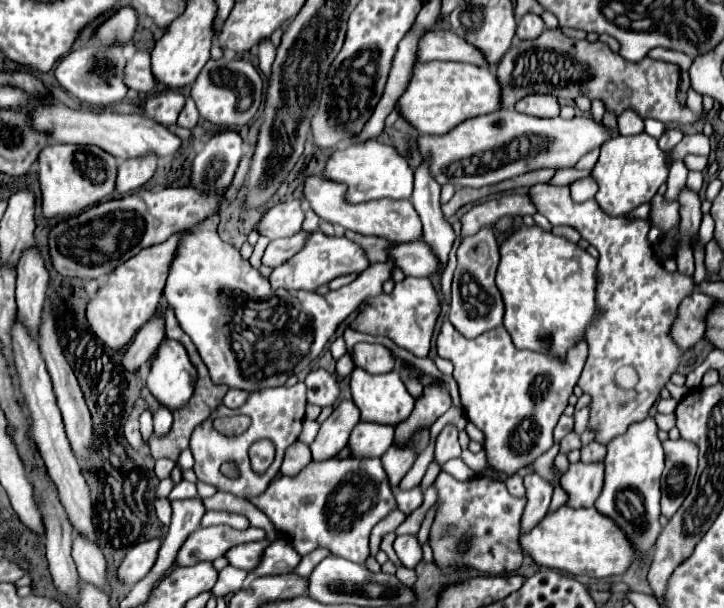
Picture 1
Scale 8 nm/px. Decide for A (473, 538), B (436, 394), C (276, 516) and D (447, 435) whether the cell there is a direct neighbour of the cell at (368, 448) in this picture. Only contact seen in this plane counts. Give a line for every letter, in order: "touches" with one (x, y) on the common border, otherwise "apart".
A: apart
B: touches (394, 434)
C: touches (365, 458)
D: apart

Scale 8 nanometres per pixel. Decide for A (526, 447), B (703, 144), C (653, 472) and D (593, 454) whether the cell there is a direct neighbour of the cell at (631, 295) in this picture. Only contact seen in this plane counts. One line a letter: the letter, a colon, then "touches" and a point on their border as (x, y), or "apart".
A: touches (584, 362)
B: touches (606, 212)
C: touches (626, 430)
D: touches (599, 443)

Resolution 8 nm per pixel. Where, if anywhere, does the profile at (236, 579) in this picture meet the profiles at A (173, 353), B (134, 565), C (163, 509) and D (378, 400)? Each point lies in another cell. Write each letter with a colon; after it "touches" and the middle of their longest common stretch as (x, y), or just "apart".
A: apart
B: apart
C: apart
D: apart

